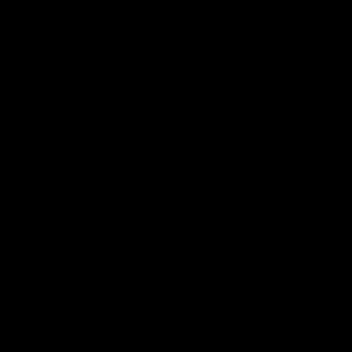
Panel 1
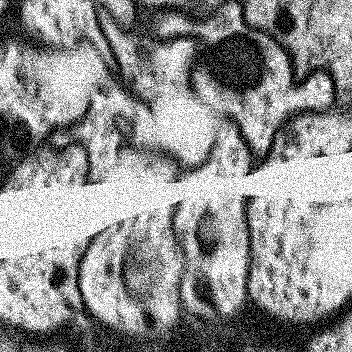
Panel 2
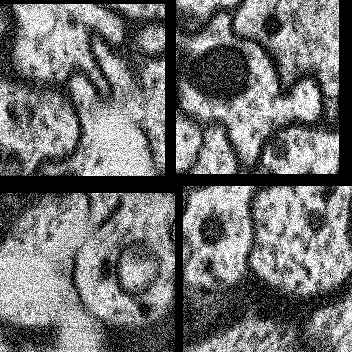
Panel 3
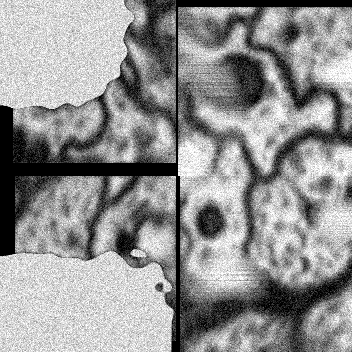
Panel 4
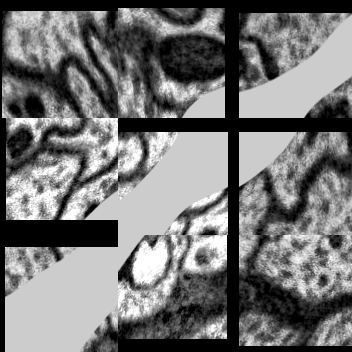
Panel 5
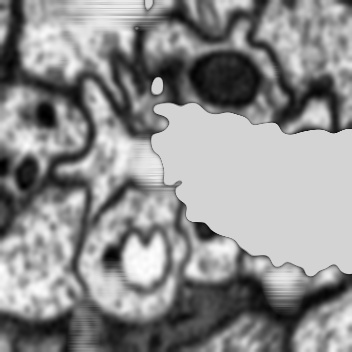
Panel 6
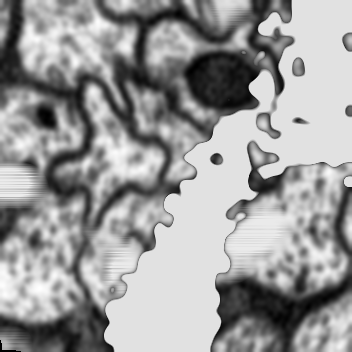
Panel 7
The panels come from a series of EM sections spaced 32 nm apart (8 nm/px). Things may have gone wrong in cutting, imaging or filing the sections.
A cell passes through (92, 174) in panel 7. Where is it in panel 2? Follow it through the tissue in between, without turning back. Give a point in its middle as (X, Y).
(117, 117)

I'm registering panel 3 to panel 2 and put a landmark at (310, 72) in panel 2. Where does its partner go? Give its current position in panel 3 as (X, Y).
(297, 77)

